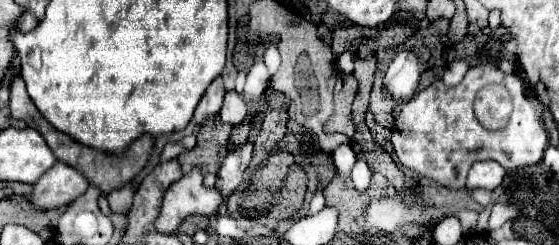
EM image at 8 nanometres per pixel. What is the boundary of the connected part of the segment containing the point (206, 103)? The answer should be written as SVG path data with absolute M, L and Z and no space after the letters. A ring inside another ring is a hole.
M218 76L218 78L212 80L210 88L204 92L204 96L202 96L202 100L200 100L200 104L198 104L196 112L194 112L194 122L200 124L206 116L216 116L218 110L222 108L224 94L226 94L226 90L222 86L222 78Z

